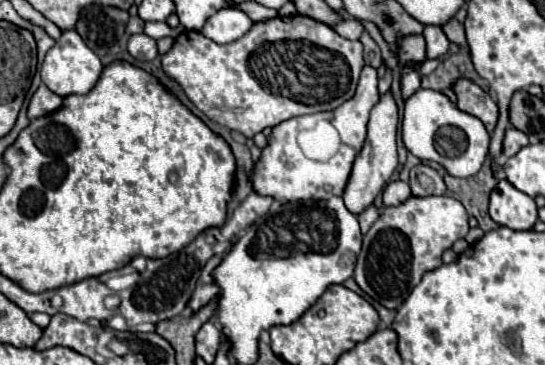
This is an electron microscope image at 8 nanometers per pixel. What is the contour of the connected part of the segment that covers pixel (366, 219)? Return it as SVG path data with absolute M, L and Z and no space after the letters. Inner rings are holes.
M370 204L364 212L360 212L360 214L358 214L358 222L360 222L362 232L368 232L368 228L372 226L372 222L374 222L378 216L380 216L380 212L378 212L378 208L376 208L374 204Z

